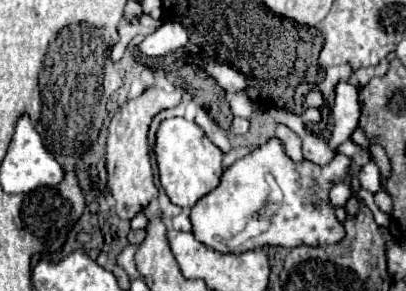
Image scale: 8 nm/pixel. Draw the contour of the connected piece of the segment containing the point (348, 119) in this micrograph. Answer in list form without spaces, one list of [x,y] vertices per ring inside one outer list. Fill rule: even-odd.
[[[338,83],[336,85],[336,101],[332,107],[332,119],[334,129],[330,137],[330,147],[338,149],[344,141],[348,141],[358,127],[360,119],[360,103],[358,103],[358,89],[350,83]]]

